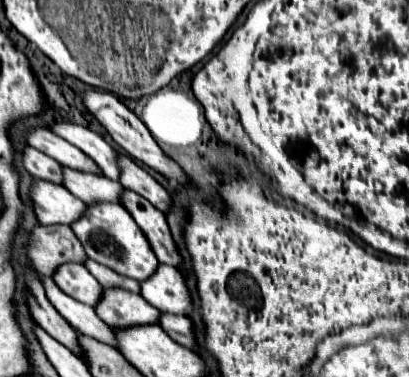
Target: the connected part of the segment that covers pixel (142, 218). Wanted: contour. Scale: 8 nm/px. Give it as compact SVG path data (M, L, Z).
M129 189L123 191L123 207L133 215L137 225L147 235L157 259L165 265L179 269L183 265L183 259L181 259L177 245L171 237L165 215L159 209L155 209L147 199L143 199L141 195L137 195Z

